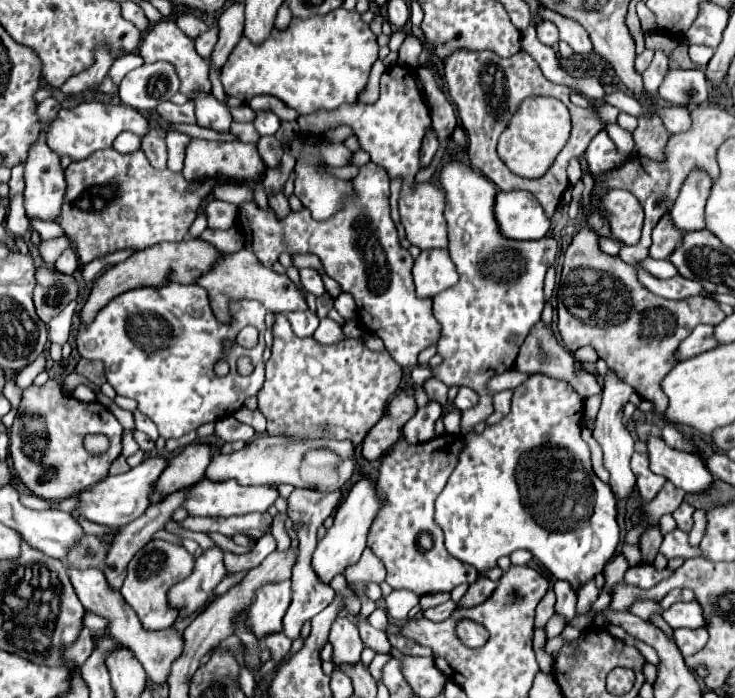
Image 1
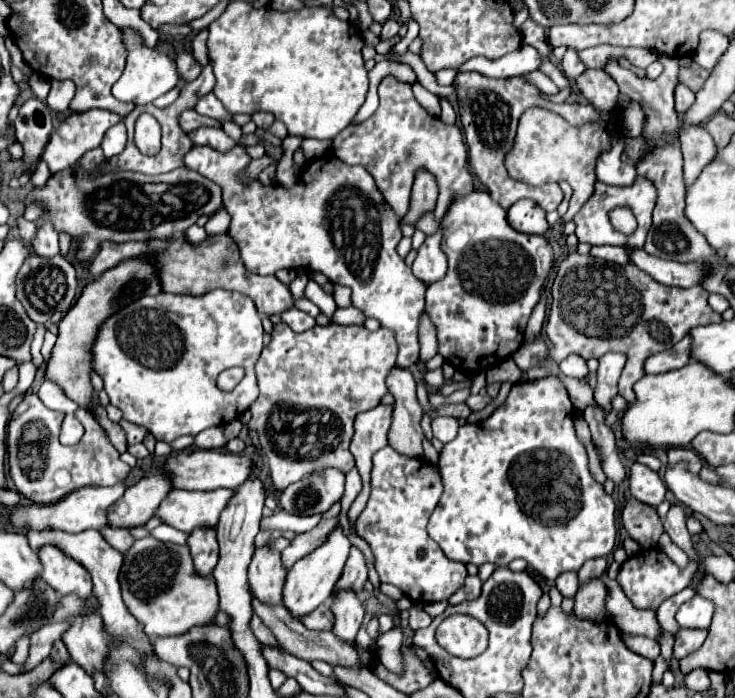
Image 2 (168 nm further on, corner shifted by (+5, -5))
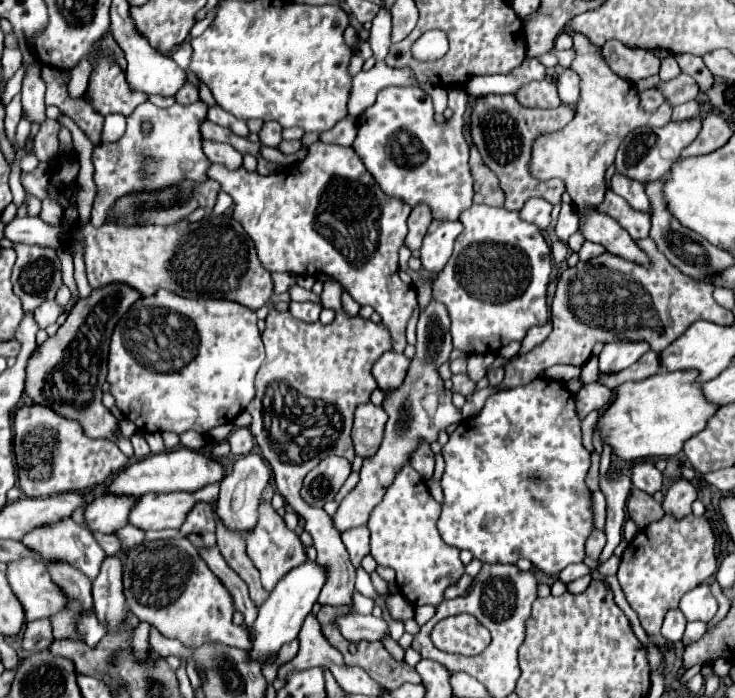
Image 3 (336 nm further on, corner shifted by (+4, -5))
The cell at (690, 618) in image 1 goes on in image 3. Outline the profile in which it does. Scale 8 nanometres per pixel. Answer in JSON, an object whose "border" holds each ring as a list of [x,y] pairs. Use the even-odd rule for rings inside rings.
{"border":[[[700,584],[694,590],[686,592],[680,600],[680,610],[686,616],[688,622],[700,620],[700,622],[710,622],[718,610],[716,598],[710,594],[708,584]]]}

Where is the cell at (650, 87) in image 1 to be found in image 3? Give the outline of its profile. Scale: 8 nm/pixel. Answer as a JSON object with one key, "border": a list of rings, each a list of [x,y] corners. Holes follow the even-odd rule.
{"border":[[[668,56],[668,58],[660,60],[660,72],[658,72],[660,80],[670,80],[670,78],[674,78],[678,74],[680,74],[680,68],[678,68],[674,56]]]}

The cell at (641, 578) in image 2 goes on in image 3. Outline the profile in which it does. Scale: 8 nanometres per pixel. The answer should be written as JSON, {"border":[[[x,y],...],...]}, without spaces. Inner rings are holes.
{"border":[[[688,514],[680,522],[672,516],[664,516],[660,522],[654,522],[642,530],[632,544],[626,548],[620,568],[618,582],[624,590],[624,596],[632,610],[638,614],[646,634],[660,634],[660,626],[666,610],[676,608],[680,598],[708,580],[716,570],[714,556],[714,532],[710,522],[700,516]]]}

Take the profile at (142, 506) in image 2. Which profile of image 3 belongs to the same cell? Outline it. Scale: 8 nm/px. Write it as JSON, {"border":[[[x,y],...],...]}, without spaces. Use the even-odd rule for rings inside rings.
{"border":[[[108,494],[100,496],[94,502],[90,502],[84,510],[88,528],[92,532],[106,532],[114,534],[120,528],[128,524],[130,510],[136,506],[138,498],[134,496],[118,496],[118,494]]]}

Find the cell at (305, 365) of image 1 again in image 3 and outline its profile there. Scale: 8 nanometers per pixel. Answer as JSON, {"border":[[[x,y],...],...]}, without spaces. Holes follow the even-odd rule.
{"border":[[[272,308],[262,340],[266,358],[256,372],[256,396],[246,408],[252,414],[250,432],[262,450],[262,458],[272,466],[276,490],[306,518],[304,530],[314,538],[318,564],[328,568],[328,582],[318,602],[322,606],[352,606],[356,568],[330,516],[322,508],[306,506],[300,498],[300,486],[304,476],[326,456],[340,456],[354,462],[350,440],[354,410],[370,402],[370,394],[378,388],[372,366],[384,352],[392,350],[390,330],[382,322],[374,324],[350,314],[336,314],[334,322],[326,326],[320,322],[304,324],[292,318],[290,312],[276,312]]]}

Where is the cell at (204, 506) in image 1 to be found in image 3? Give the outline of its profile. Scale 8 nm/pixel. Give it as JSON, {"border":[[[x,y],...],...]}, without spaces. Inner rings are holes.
{"border":[[[218,484],[204,486],[198,492],[170,492],[170,494],[144,494],[130,512],[130,524],[142,530],[180,528],[188,512],[198,504],[214,504],[218,500]]]}

